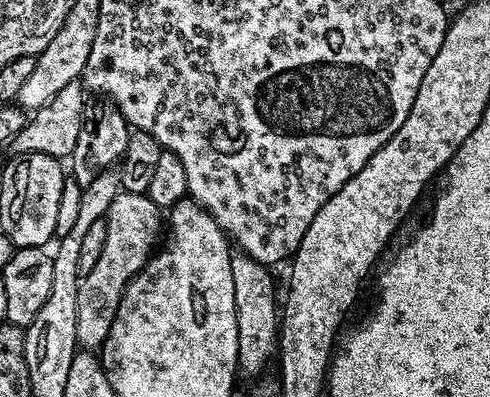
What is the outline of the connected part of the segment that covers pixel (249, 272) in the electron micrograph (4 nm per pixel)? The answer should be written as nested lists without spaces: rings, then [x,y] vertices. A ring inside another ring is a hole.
[[[232,252],[233,303],[237,315],[238,372],[255,379],[264,372],[267,364],[276,360],[279,351],[279,323],[281,301],[275,298],[275,277],[268,266],[257,263],[247,253]],[[259,373],[259,374],[258,374]]]

